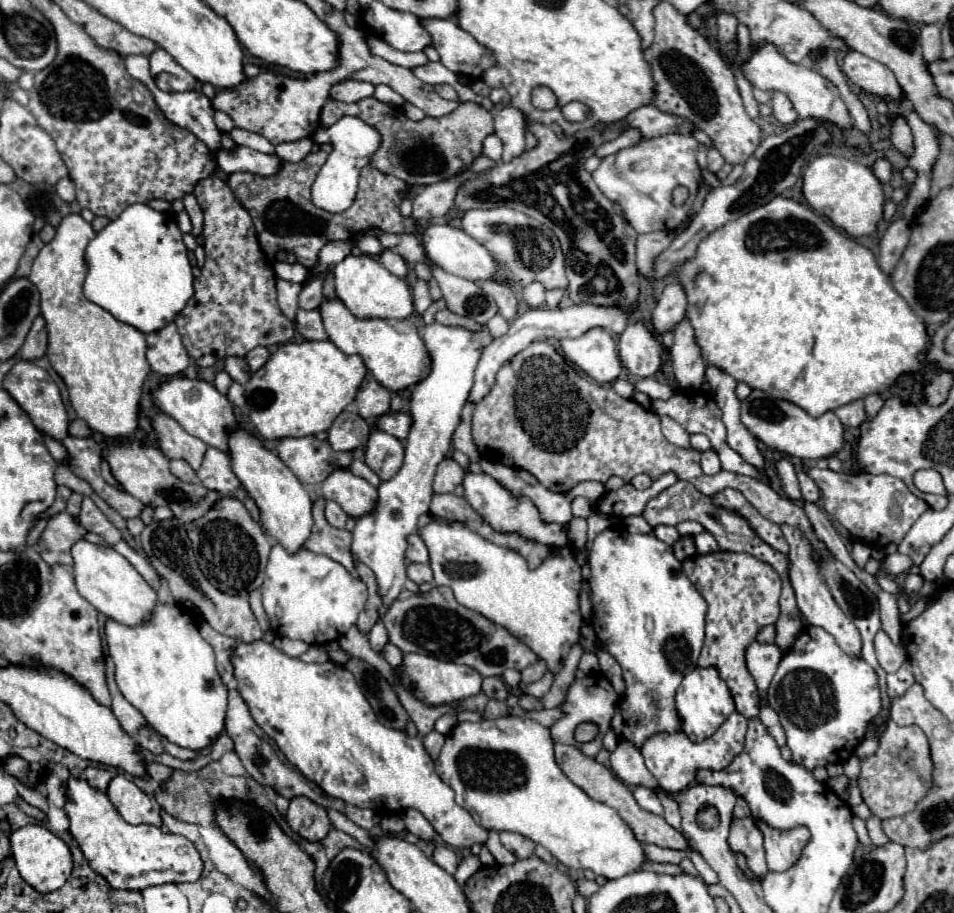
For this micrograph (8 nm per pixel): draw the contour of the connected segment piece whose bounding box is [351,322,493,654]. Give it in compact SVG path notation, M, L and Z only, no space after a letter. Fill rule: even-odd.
M431 324L423 328L423 342L431 356L429 374L419 380L411 390L411 430L405 444L405 462L401 470L387 482L379 486L377 510L357 518L353 530L353 554L367 564L377 580L377 594L383 604L379 608L379 620L369 632L369 644L375 652L383 652L389 642L387 628L383 626L383 614L389 610L389 604L401 594L407 580L405 574L405 550L407 536L417 532L417 518L429 512L429 502L433 496L433 476L437 464L447 456L451 446L451 436L461 422L461 408L469 398L473 386L473 372L479 362L481 350L491 344L491 334L487 326L481 326L479 332L469 332L461 326L443 326Z

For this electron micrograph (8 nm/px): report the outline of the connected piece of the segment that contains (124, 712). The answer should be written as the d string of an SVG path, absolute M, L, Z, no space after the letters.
M107 656L105 660L105 668L107 668L107 686L109 686L109 692L111 692L111 698L113 698L113 704L111 704L111 710L113 714L117 716L121 728L129 734L129 736L135 736L143 726L147 726L147 720L143 718L143 714L133 708L125 698L123 694L119 692L117 684L115 684L115 664L113 660Z

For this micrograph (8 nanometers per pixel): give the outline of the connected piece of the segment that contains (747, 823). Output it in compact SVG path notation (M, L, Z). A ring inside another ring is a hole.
M753 818L733 820L731 834L729 834L729 846L733 852L743 852L747 858L747 864L759 878L763 878L769 868L765 862L765 848L763 848L763 834L757 828Z

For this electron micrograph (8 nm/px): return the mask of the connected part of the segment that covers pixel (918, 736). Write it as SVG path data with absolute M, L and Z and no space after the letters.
M887 720L887 730L881 736L879 750L863 760L859 788L863 802L869 806L871 814L885 820L893 816L903 816L911 812L917 802L927 796L933 782L933 762L927 736L919 726L897 726Z

